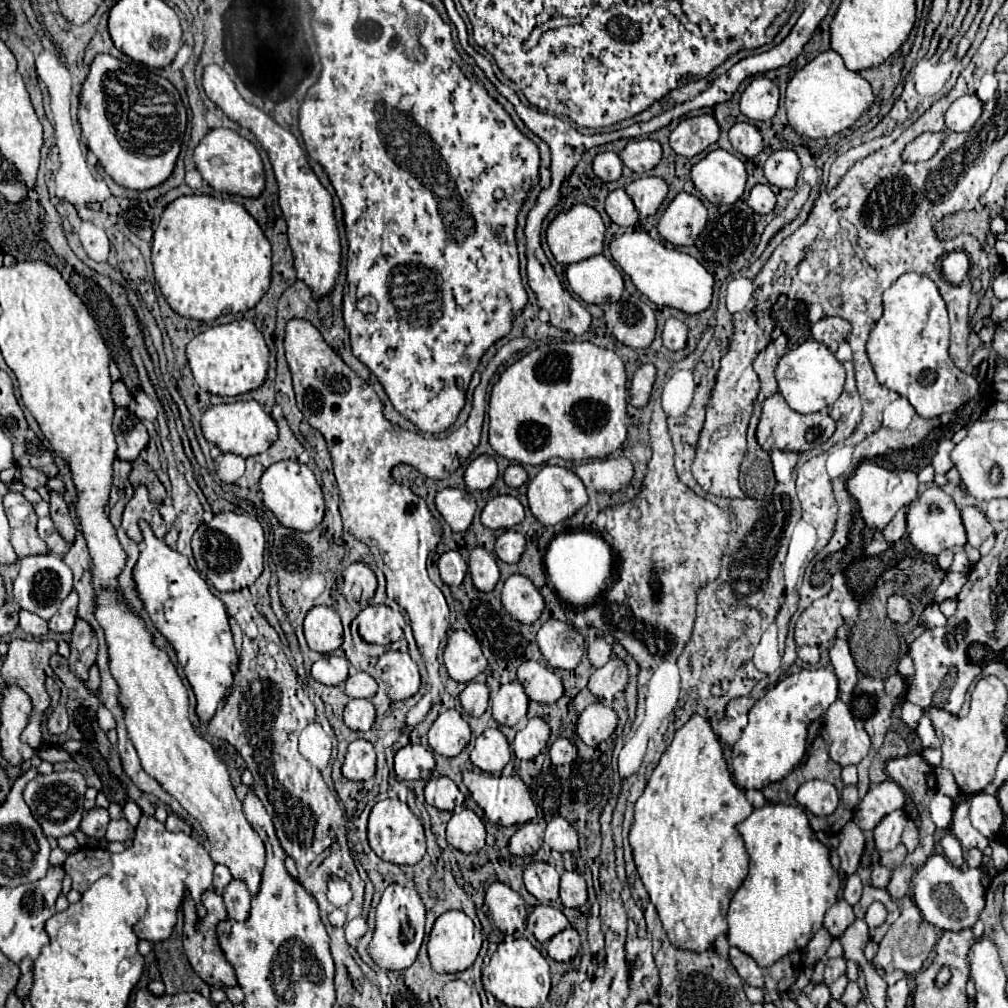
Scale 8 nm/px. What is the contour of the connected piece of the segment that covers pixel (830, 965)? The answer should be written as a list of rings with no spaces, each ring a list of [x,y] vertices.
[[[837,957],[837,959],[827,959],[825,961],[825,985],[829,987],[837,977],[841,977],[845,973],[845,959]]]

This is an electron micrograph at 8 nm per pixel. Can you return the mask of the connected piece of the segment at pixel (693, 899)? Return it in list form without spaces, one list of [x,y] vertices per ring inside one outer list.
[[[693,713],[689,721],[675,731],[671,745],[663,751],[653,769],[643,795],[635,803],[635,821],[629,831],[637,871],[663,921],[663,929],[675,947],[701,953],[713,947],[717,935],[727,931],[725,917],[729,901],[743,883],[749,867],[749,855],[741,833],[737,831],[737,823],[743,823],[751,811],[753,807],[745,799],[745,793],[733,783],[723,757],[723,745],[711,727],[711,721]]]

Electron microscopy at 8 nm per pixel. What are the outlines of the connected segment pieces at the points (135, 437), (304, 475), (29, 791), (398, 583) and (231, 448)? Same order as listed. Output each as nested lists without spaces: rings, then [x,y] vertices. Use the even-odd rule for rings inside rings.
[[[127,407],[115,409],[113,433],[117,439],[117,457],[121,461],[135,461],[149,443],[149,433],[145,425]]]
[[[277,461],[261,475],[259,487],[261,487],[265,507],[273,511],[273,515],[283,527],[297,529],[297,531],[313,531],[321,523],[325,501],[323,501],[321,487],[307,465],[299,461]]]
[[[55,771],[51,775],[37,775],[27,783],[23,797],[31,809],[31,815],[41,825],[47,837],[63,837],[77,831],[83,817],[83,801],[85,801],[85,779],[79,771]]]
[[[291,319],[287,323],[285,357],[293,375],[297,405],[309,425],[327,441],[341,497],[339,509],[343,525],[347,525],[347,531],[371,549],[377,567],[387,579],[387,598],[395,597],[399,607],[407,611],[417,647],[433,683],[439,683],[439,643],[449,629],[447,601],[427,572],[429,553],[440,541],[439,525],[425,499],[419,499],[415,493],[405,491],[398,485],[391,477],[391,469],[399,463],[407,463],[431,479],[449,477],[451,471],[455,471],[479,445],[489,381],[497,369],[507,363],[507,359],[527,347],[529,339],[519,337],[511,339],[497,351],[473,393],[473,409],[469,419],[455,433],[441,439],[425,437],[389,423],[383,417],[383,407],[377,393],[341,361],[341,357],[325,343],[325,339],[321,339],[321,333],[311,323],[305,323],[305,319]]]
[[[235,401],[225,405],[213,405],[209,407],[201,417],[203,435],[209,443],[217,445],[221,453],[235,453],[241,457],[251,457],[267,451],[271,443],[277,439],[277,425],[263,411],[263,407],[257,401]]]

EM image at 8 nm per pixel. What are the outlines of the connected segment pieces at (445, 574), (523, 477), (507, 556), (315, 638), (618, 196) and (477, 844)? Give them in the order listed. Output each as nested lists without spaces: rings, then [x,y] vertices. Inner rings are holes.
[[[447,551],[439,559],[439,573],[445,585],[461,585],[467,573],[467,563],[459,551]]]
[[[513,463],[513,465],[507,467],[503,479],[505,479],[505,483],[507,483],[509,487],[521,487],[521,485],[527,481],[527,473],[525,473],[525,469],[523,469],[521,465]]]
[[[515,529],[505,531],[495,543],[495,555],[505,563],[517,563],[525,553],[525,537]]]
[[[319,605],[313,607],[305,617],[305,639],[311,651],[331,653],[343,643],[343,626],[335,609]]]
[[[615,189],[607,195],[605,201],[605,209],[607,215],[611,217],[613,223],[617,223],[619,227],[635,227],[639,213],[631,201],[631,197],[625,193],[625,189]]]
[[[469,809],[453,811],[447,823],[447,843],[463,853],[477,853],[485,845],[485,825]]]

